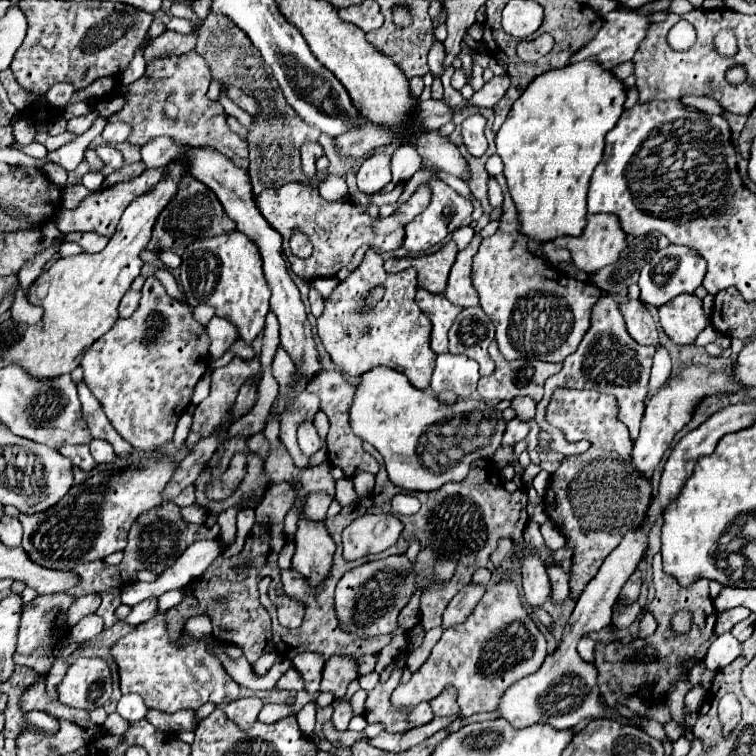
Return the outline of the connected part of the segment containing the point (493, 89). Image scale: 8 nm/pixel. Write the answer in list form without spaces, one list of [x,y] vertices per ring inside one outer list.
[[[494,76],[480,90],[476,90],[468,102],[470,106],[478,106],[478,108],[494,108],[498,100],[504,96],[504,92],[508,90],[508,86],[510,86],[508,76]]]

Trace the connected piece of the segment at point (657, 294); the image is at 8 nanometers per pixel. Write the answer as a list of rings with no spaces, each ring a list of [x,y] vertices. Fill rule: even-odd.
[[[670,244],[664,250],[658,250],[656,256],[642,268],[640,280],[638,280],[640,298],[646,304],[662,306],[678,294],[694,292],[702,284],[704,276],[706,276],[706,260],[696,250],[690,250],[688,246]]]

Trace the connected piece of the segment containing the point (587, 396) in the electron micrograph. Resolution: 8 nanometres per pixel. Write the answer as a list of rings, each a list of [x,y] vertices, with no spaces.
[[[566,388],[554,390],[552,400],[546,408],[546,420],[550,422],[550,426],[559,428],[569,442],[581,440],[592,442],[590,450],[586,450],[582,456],[566,456],[562,460],[558,470],[550,476],[550,484],[544,494],[544,510],[548,518],[558,526],[558,530],[566,538],[566,546],[574,552],[572,578],[570,578],[570,590],[574,596],[580,596],[584,586],[596,576],[598,564],[602,564],[604,558],[618,546],[622,536],[644,522],[644,514],[652,498],[650,482],[644,480],[638,474],[638,470],[630,464],[632,440],[626,426],[616,418],[616,412],[618,412],[616,398],[610,394],[602,394],[596,390],[566,390]]]

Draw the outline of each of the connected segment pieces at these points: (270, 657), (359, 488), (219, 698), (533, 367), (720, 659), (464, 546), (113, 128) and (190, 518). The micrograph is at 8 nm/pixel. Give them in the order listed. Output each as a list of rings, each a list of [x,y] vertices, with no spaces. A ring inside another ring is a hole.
[[[266,652],[266,654],[264,654],[264,656],[254,664],[256,674],[266,674],[266,672],[272,668],[272,664],[276,662],[276,658],[280,658],[278,652]]]
[[[361,472],[352,478],[355,491],[360,496],[367,496],[372,492],[375,485],[375,475],[368,472]]]
[[[160,612],[160,614],[156,614],[154,618],[150,618],[148,622],[144,622],[144,624],[140,624],[136,630],[132,630],[128,636],[124,636],[124,638],[120,638],[114,646],[112,646],[112,656],[116,658],[116,662],[118,662],[118,668],[120,668],[120,688],[122,688],[122,694],[130,694],[130,692],[136,692],[136,694],[140,694],[142,698],[144,698],[144,704],[148,706],[148,708],[154,708],[154,710],[160,710],[160,712],[178,712],[178,710],[184,710],[184,708],[192,708],[192,694],[196,694],[198,696],[198,707],[207,703],[210,700],[211,702],[219,705],[222,703],[229,703],[238,699],[240,694],[240,685],[235,682],[230,674],[226,674],[226,670],[224,670],[224,666],[220,664],[220,660],[218,660],[218,656],[214,654],[214,652],[210,652],[210,644],[206,642],[206,640],[196,640],[194,636],[190,636],[186,630],[182,632],[182,638],[180,638],[182,642],[178,644],[178,642],[172,642],[170,638],[168,638],[168,626],[166,626],[166,614],[164,612]],[[220,676],[222,676],[223,684],[217,684]]]
[[[496,340],[490,344],[490,356],[496,362],[496,370],[490,376],[480,378],[480,382],[478,382],[478,394],[484,400],[512,400],[516,396],[530,396],[530,398],[534,398],[538,402],[542,398],[542,394],[544,394],[544,390],[542,390],[544,380],[548,376],[556,374],[558,370],[562,370],[560,362],[558,364],[540,362],[540,360],[514,360],[514,362],[508,362],[508,360],[502,358]]]
[[[726,632],[712,642],[712,646],[708,648],[708,654],[704,658],[704,664],[708,670],[716,672],[716,670],[728,666],[740,654],[742,654],[742,644],[730,632]]]
[[[478,460],[470,464],[470,474],[462,482],[448,482],[446,486],[432,490],[432,492],[416,492],[416,498],[422,502],[422,508],[416,516],[402,516],[404,532],[400,540],[390,546],[386,552],[378,554],[378,558],[386,558],[390,554],[404,554],[412,540],[420,542],[420,548],[442,548],[444,558],[454,558],[456,572],[450,578],[450,582],[440,582],[438,586],[428,584],[420,598],[420,618],[426,630],[440,626],[442,622],[442,610],[448,606],[448,602],[454,598],[458,590],[470,584],[472,574],[478,568],[496,570],[490,554],[496,550],[496,544],[500,538],[510,538],[518,552],[516,558],[520,560],[522,550],[526,550],[522,532],[528,524],[526,504],[528,494],[524,488],[518,488],[516,492],[506,492],[502,486],[502,480],[498,478],[500,472],[492,460]]]
[[[122,122],[106,124],[106,128],[104,128],[104,132],[102,132],[102,140],[108,144],[115,145],[126,141],[130,132],[131,126],[129,124],[122,124]]]
[[[192,504],[192,506],[188,506],[188,508],[182,508],[182,518],[184,518],[186,522],[204,524],[206,518],[208,518],[208,514],[206,514],[198,504]]]

